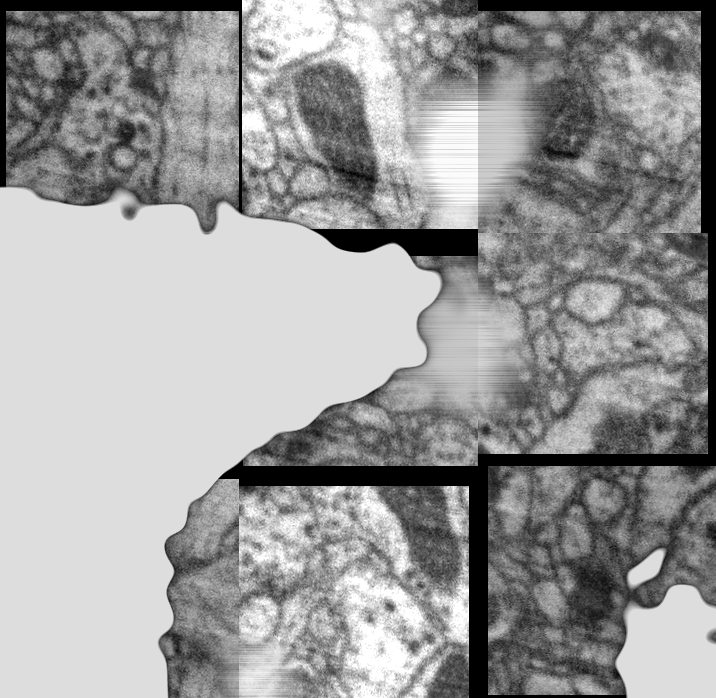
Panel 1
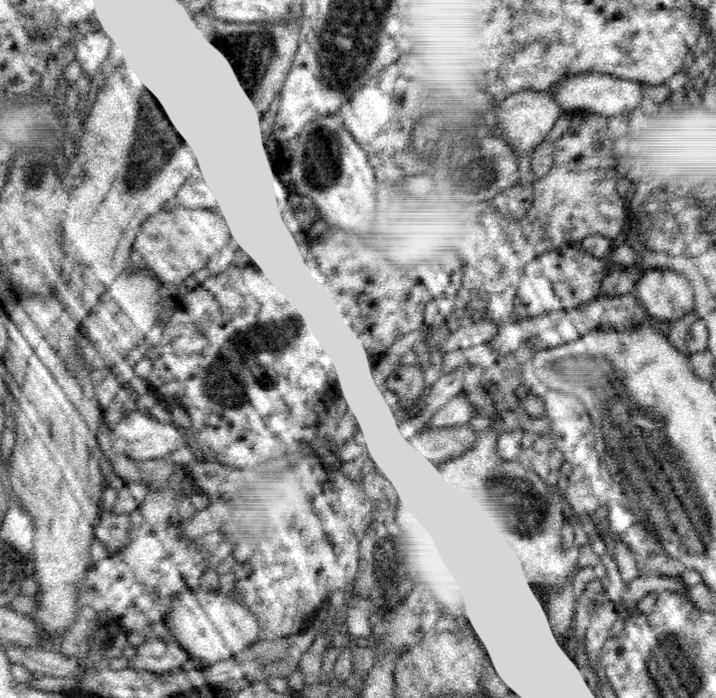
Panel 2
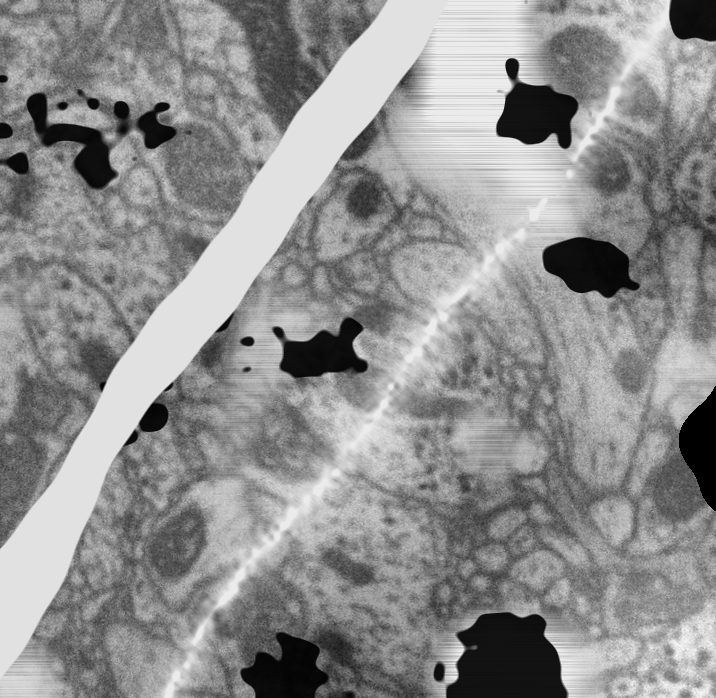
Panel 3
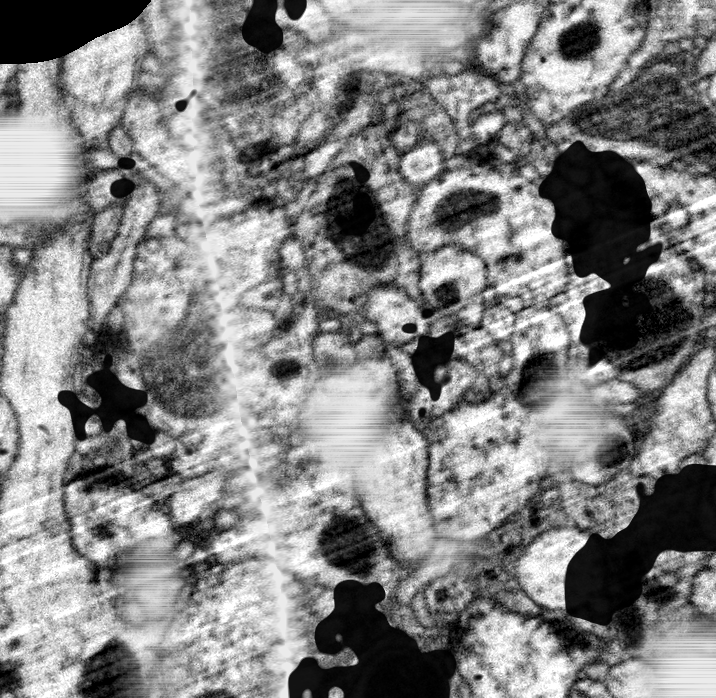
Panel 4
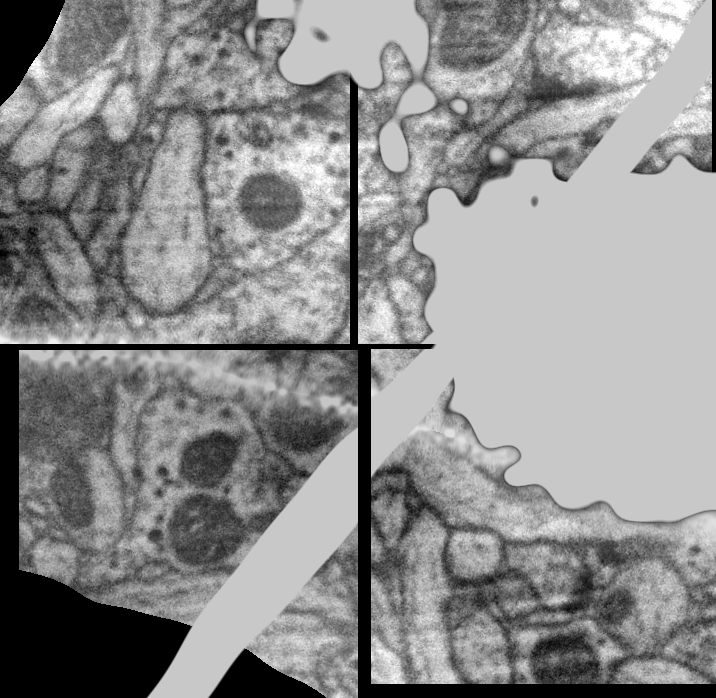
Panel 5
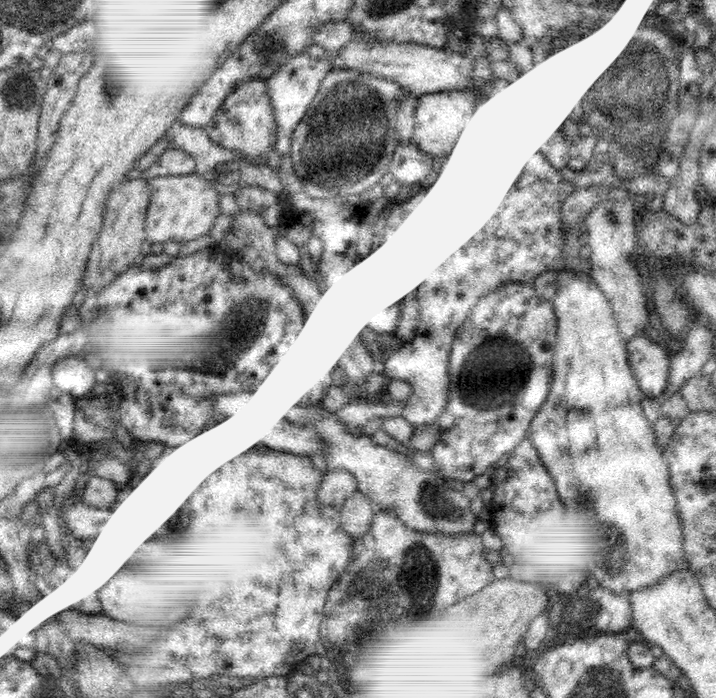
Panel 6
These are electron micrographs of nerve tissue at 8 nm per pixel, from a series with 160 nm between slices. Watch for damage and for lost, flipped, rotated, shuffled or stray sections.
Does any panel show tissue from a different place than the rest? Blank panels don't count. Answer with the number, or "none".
4

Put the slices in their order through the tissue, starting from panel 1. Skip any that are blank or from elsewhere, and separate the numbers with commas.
1, 2, 3, 6, 5

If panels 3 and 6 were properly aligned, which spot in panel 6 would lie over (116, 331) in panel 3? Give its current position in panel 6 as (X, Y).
(475, 336)

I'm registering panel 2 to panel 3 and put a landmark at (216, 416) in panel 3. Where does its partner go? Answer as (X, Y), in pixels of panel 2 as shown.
(461, 355)

